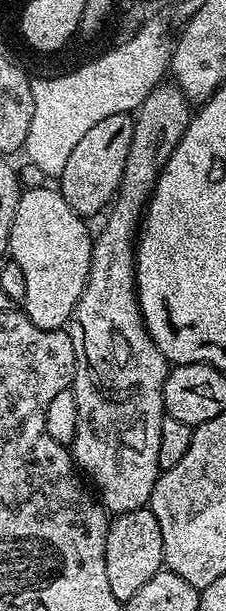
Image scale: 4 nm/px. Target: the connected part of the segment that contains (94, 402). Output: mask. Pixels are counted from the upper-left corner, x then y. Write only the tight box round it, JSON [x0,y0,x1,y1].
[70,82,190,514]

